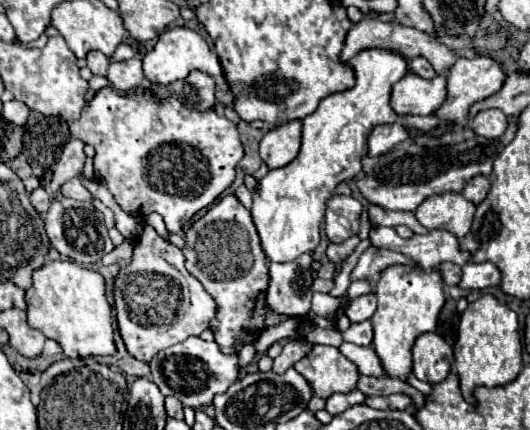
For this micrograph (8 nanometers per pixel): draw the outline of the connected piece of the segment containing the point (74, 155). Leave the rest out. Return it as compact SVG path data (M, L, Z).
M71 138L65 148L63 148L63 154L55 166L55 174L53 174L53 180L51 180L51 190L53 190L53 196L59 196L59 186L75 176L79 176L83 172L83 164L85 164L85 142L79 140L79 138Z

